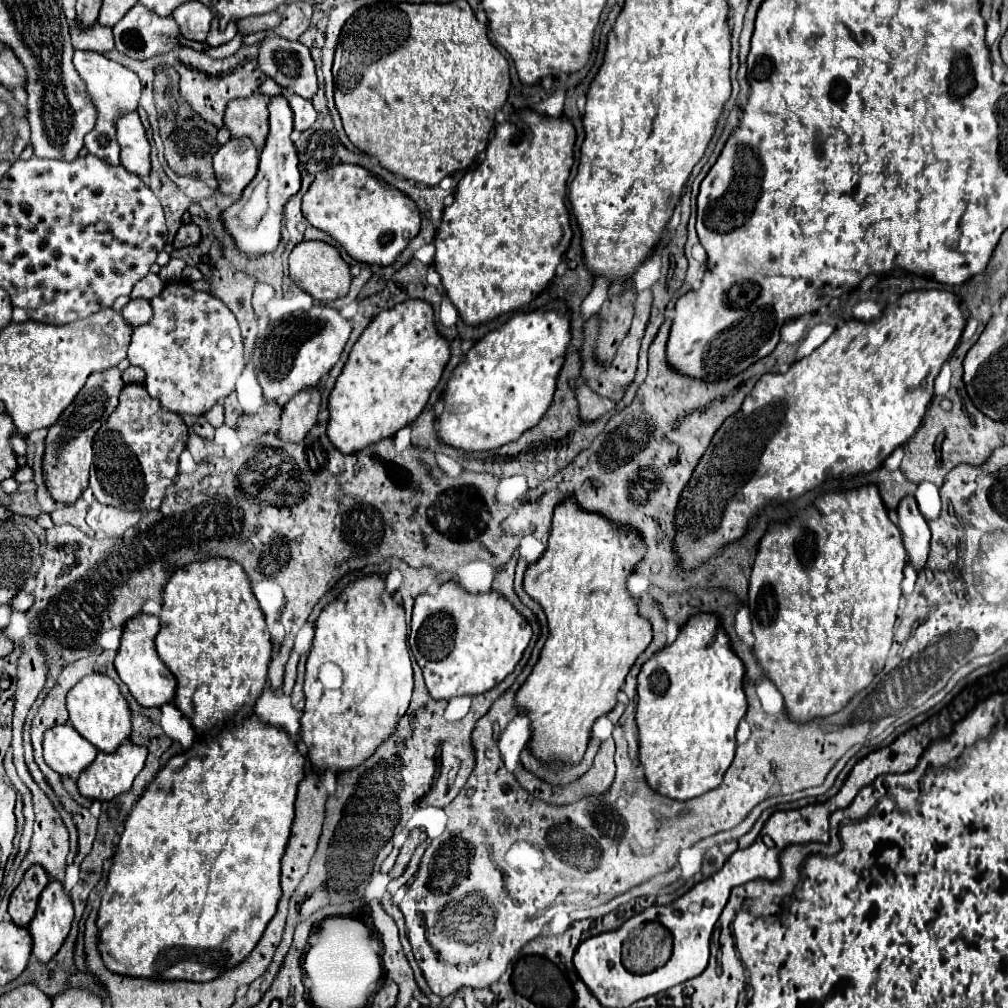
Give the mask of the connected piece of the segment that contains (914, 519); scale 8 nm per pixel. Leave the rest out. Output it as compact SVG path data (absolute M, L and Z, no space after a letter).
M906 497L898 505L898 527L904 537L904 547L908 551L910 561L916 569L922 569L928 557L928 545L930 545L930 529L924 519L924 515L918 509L918 503L914 497Z

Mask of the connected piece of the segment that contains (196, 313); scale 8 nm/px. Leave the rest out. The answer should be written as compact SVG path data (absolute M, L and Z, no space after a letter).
M186 281L168 283L160 295L150 299L150 305L154 317L150 323L134 327L128 361L146 371L144 387L166 411L204 415L218 399L234 391L234 383L244 371L238 321L220 299L194 291Z

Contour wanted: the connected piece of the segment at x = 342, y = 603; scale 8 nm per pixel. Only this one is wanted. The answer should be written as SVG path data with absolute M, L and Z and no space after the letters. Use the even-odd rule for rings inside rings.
M364 575L352 581L336 601L322 609L306 661L306 707L300 719L302 741L316 769L348 771L358 767L394 731L412 695L406 637L404 605L386 591L386 581L380 575ZM324 663L334 663L342 669L344 683L340 689L330 691L318 681L318 671Z

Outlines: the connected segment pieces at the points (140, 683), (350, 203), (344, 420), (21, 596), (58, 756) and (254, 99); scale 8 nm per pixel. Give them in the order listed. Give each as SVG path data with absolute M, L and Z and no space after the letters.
M136 615L130 621L126 621L122 643L114 661L120 679L128 685L132 697L142 707L162 707L166 703L172 703L176 695L176 679L170 673L170 669L160 661L154 647L158 631L160 631L160 619L154 615Z
M338 165L320 171L302 199L302 213L310 225L338 241L352 259L368 265L392 265L420 231L416 203L360 165Z
M408 299L406 303L400 303L390 311L380 311L366 327L362 337L354 343L352 353L342 369L342 375L338 377L330 393L328 437L334 443L334 447L338 447L342 453L348 455L364 449L374 441L396 435L396 431L410 425L426 407L430 393L436 389L448 361L450 361L450 343L436 329L434 309L430 303L422 299Z
M20 591L20 593L10 601L10 609L12 609L14 613L24 613L24 611L28 611L28 609L30 609L30 605L32 605L32 603L34 603L32 595L30 595L30 593Z
M70 723L52 727L44 735L44 759L60 775L80 775L96 757L98 749L82 739Z
M254 93L246 99L234 99L226 107L224 125L230 129L232 137L250 137L258 151L264 147L268 135L268 101L264 93Z

